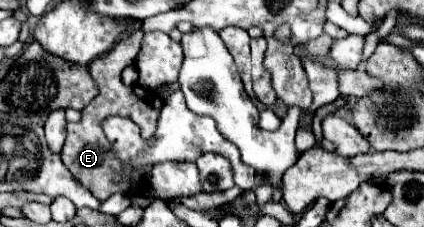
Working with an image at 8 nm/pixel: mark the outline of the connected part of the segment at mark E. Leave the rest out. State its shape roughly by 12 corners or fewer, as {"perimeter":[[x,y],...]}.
{"perimeter":[[144,31],[90,63],[100,93],[68,123],[64,165],[96,199],[124,191],[102,131],[110,115],[154,135],[162,99],[126,87]]}

